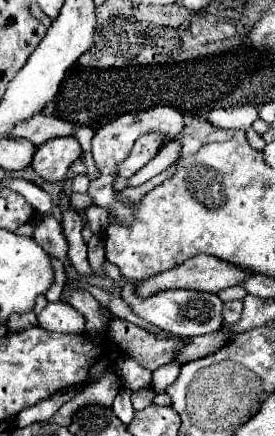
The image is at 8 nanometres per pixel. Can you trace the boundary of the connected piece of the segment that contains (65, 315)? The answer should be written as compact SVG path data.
M61 299L55 303L47 303L43 307L43 311L37 315L37 319L39 319L39 325L47 331L83 333L83 329L85 329L83 315Z

